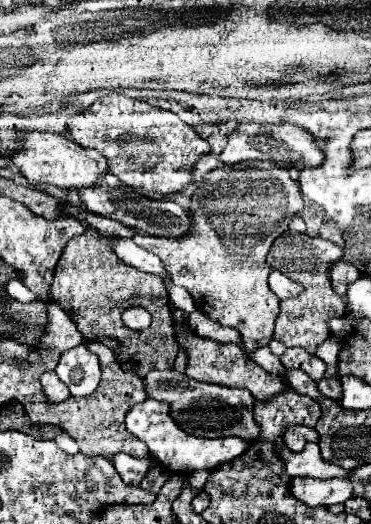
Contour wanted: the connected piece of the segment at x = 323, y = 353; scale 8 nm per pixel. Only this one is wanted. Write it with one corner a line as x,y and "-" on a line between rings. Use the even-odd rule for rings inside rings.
329,338
325,344
321,344
321,348
317,348
317,356
327,364
327,378
335,378
337,376
337,356
341,350
341,338

